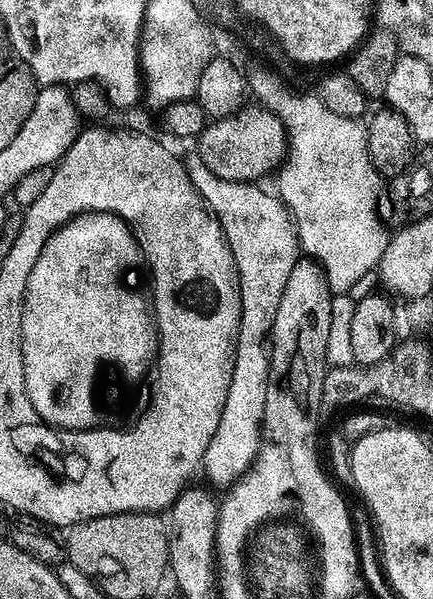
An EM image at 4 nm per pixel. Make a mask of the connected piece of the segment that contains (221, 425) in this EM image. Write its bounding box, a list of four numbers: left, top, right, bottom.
[202,180,302,490]

